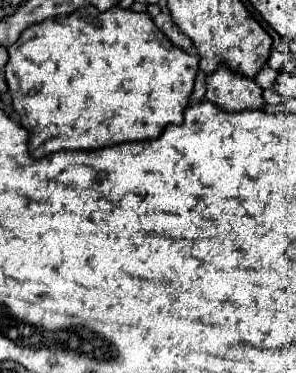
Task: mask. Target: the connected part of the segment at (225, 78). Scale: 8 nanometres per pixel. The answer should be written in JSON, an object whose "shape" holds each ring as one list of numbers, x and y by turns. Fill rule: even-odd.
{"shape":[[220,65,214,75,206,79,208,91,206,99,218,105,222,111,246,111,246,109,262,109,266,103,262,99,262,89,236,73,230,73,228,67]]}

